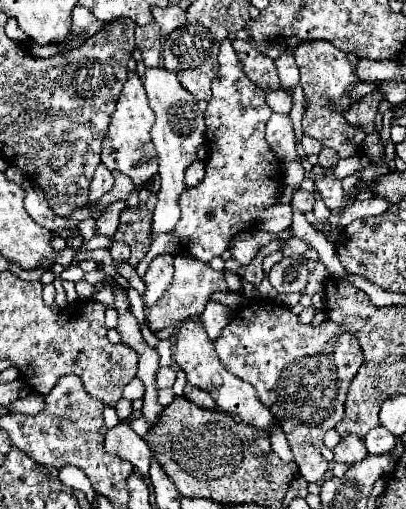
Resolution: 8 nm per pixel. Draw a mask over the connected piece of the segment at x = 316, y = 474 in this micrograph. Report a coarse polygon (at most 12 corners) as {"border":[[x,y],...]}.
{"border":[[285,305],[233,315],[215,349],[321,483],[323,435],[363,361],[333,321]]}

